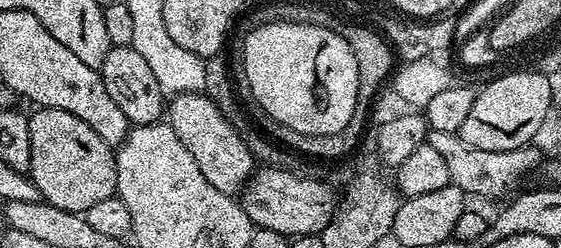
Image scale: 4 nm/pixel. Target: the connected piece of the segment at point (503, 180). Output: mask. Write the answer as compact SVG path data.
M428 130L427 144L437 149L437 153L441 153L441 158L449 168L449 177L454 186L460 187L468 197L480 195L483 199L506 200L512 194L510 191L538 165L541 157L541 151L532 145L508 151L476 149L473 145L465 145L465 141L461 141L461 137L453 131L441 133Z

